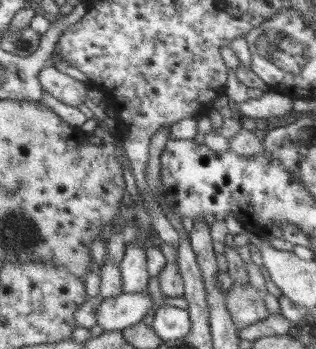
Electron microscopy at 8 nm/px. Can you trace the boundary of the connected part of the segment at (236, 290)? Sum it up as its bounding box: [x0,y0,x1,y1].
[223,284,270,330]

